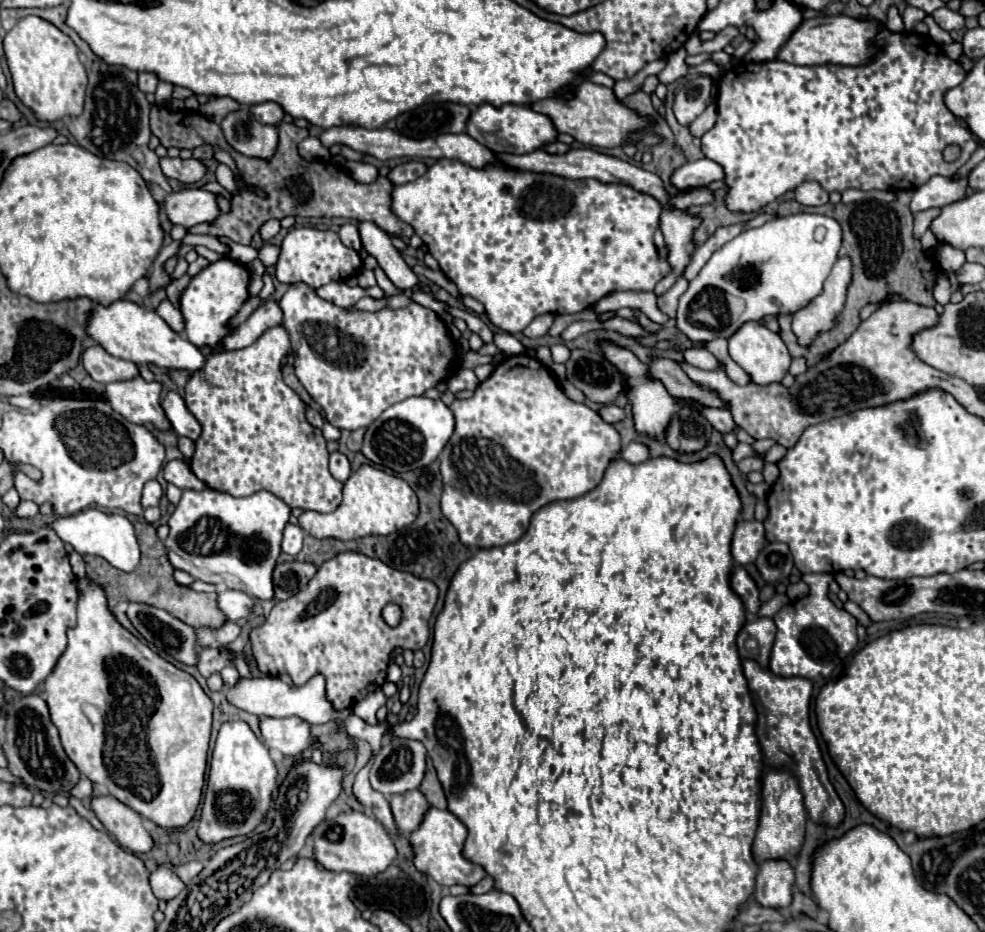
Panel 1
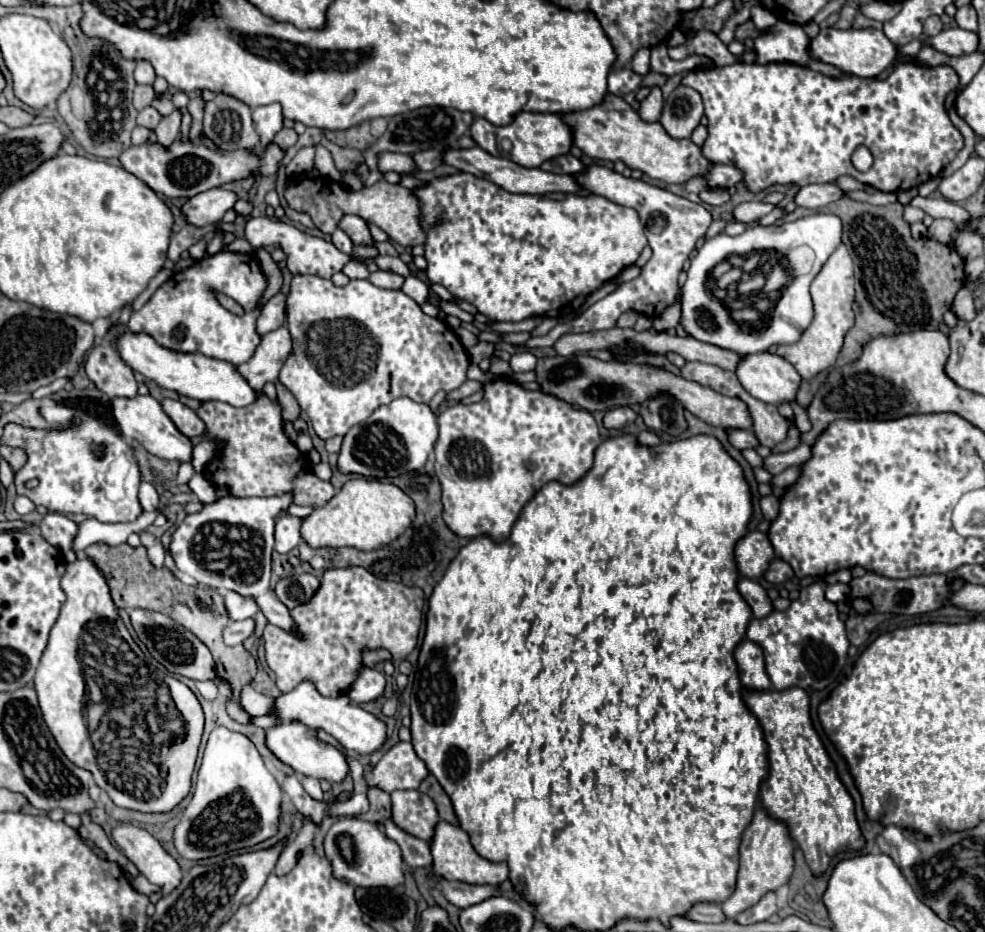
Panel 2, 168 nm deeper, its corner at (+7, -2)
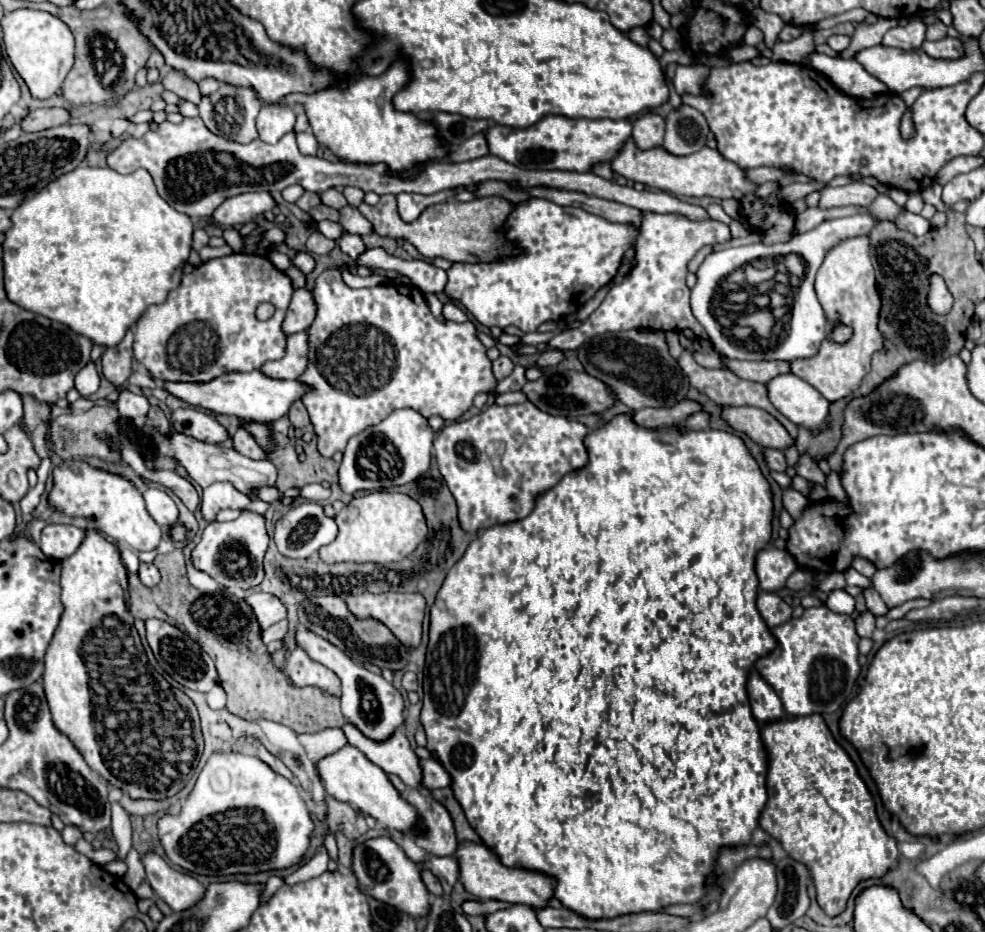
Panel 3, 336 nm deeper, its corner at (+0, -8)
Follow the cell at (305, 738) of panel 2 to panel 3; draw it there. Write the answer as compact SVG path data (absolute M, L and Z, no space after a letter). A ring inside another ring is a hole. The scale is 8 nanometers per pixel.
M346 745L342 749L338 749L336 753L318 759L316 771L318 771L328 795L336 797L338 801L352 803L352 807L382 821L390 831L412 831L414 829L414 825L418 821L418 813L414 811L414 807L408 805L398 795L398 791L388 781L388 775L378 765L368 761L366 755L362 751L358 751L356 747Z

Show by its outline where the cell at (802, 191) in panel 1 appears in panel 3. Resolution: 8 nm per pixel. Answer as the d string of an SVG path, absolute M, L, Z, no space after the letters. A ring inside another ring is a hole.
M850 183L844 187L828 187L822 191L820 209L832 209L832 207L842 207L842 205L856 205L856 207L866 207L876 199L876 189L864 183Z

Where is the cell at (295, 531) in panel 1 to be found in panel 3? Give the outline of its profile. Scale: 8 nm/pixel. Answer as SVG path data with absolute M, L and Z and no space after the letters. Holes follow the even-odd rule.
M298 503L276 523L274 543L284 557L304 559L304 557L310 557L312 553L316 553L322 545L332 543L336 539L336 533L338 533L338 529L336 529L334 519L326 517L318 503Z

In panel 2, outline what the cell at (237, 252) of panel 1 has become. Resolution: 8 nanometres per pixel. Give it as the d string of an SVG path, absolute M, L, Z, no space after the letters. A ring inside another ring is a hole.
M211 189L205 193L199 193L191 199L185 201L183 205L183 213L187 215L189 223L197 225L197 227L205 227L205 225L215 225L223 219L223 215L233 209L233 205L239 201L239 195L227 189Z

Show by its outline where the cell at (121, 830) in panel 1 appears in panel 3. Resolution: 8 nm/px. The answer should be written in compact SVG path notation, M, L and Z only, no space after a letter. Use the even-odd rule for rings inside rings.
M148 851L142 855L142 863L150 887L172 907L172 911L188 909L188 905L194 905L204 895L204 887L192 875L176 871L158 853Z

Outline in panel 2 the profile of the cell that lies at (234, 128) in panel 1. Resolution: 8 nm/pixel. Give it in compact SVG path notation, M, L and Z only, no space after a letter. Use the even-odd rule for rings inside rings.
M217 93L213 101L205 103L203 133L221 149L243 149L243 147L259 145L259 135L255 133L251 121L251 109L243 101L225 93Z

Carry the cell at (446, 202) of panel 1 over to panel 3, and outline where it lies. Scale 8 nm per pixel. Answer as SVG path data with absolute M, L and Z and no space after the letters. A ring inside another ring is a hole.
M532 197L514 205L508 221L504 221L504 239L518 247L516 255L496 257L482 263L452 263L452 267L446 271L448 283L444 287L444 295L464 305L474 315L474 319L486 327L496 325L504 329L506 325L516 325L522 331L536 331L538 325L546 321L560 321L576 313L578 307L592 299L600 287L614 279L626 251L636 249L638 227L632 223L612 223L580 207L562 207L552 201Z

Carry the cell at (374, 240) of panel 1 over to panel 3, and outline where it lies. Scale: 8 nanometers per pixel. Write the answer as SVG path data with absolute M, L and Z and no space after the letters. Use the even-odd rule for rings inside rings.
M320 221L318 229L330 239L340 239L346 233L346 229L340 223L334 223L334 221Z

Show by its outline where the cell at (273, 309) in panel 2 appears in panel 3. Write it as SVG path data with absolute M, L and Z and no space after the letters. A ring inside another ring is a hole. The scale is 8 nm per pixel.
M296 289L290 301L290 307L286 311L286 317L282 321L282 331L286 335L306 331L308 325L314 321L316 305L312 301L312 293L308 289Z

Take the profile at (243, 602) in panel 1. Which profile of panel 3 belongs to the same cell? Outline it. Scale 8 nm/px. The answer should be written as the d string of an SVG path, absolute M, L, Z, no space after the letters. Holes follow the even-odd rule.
M250 593L246 597L246 603L250 605L250 609L252 609L252 613L258 619L262 629L266 629L266 627L270 627L286 617L286 607L274 595Z

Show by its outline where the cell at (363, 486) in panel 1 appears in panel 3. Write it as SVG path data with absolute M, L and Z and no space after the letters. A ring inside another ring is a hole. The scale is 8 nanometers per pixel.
M372 491L360 497L354 497L342 511L336 513L338 537L330 543L320 547L320 559L324 563L394 563L402 561L410 555L416 545L426 537L426 519L422 515L420 505L404 495L404 493L388 493L388 491Z

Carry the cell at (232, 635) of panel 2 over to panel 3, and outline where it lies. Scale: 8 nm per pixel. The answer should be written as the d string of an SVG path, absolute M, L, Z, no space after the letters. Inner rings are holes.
M280 621L280 623L272 625L272 627L268 627L268 629L262 631L262 641L264 641L266 645L268 645L270 641L280 641L280 639L284 637L286 629L288 629L288 621Z

